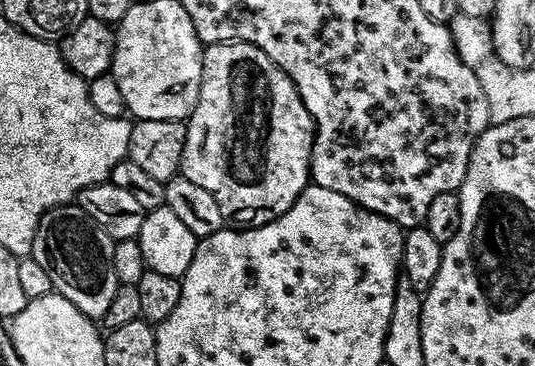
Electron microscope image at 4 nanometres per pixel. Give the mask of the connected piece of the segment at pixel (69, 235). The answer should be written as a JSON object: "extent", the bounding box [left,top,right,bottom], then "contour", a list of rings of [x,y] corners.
{"extent":[29,204,120,320],"contour":[[[68,204],[54,206],[43,213],[29,256],[45,268],[54,293],[69,300],[86,318],[101,320],[120,286],[111,263],[112,245],[113,239],[97,228],[78,204]]]}

